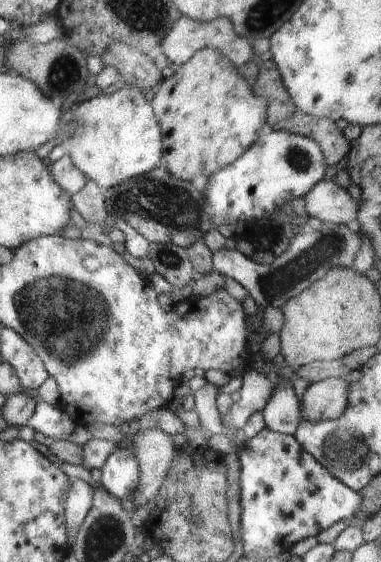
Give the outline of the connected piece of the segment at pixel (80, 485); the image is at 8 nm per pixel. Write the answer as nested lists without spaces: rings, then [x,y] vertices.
[[[74,479],[66,500],[67,526],[72,544],[77,538],[81,523],[91,510],[93,493],[94,488],[89,483],[82,479]]]

